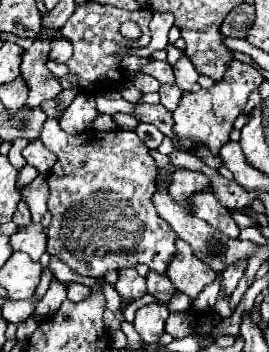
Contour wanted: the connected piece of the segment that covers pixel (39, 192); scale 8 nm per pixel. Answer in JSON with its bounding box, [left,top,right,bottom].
[20,175,48,221]

